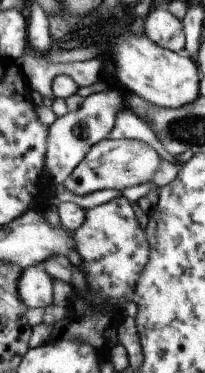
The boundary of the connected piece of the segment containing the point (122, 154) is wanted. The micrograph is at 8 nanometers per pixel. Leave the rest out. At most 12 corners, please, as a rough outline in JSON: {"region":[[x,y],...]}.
{"region":[[105,139],[61,182],[73,195],[149,182],[161,157]]}

